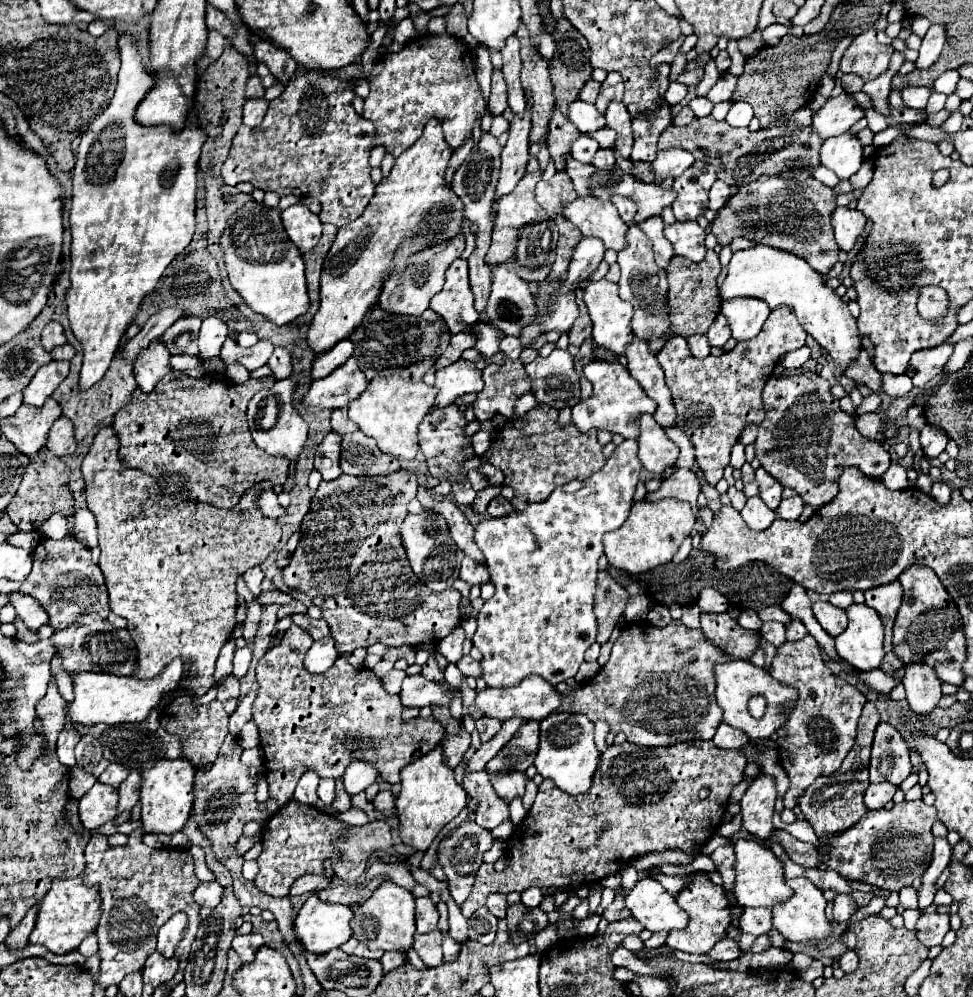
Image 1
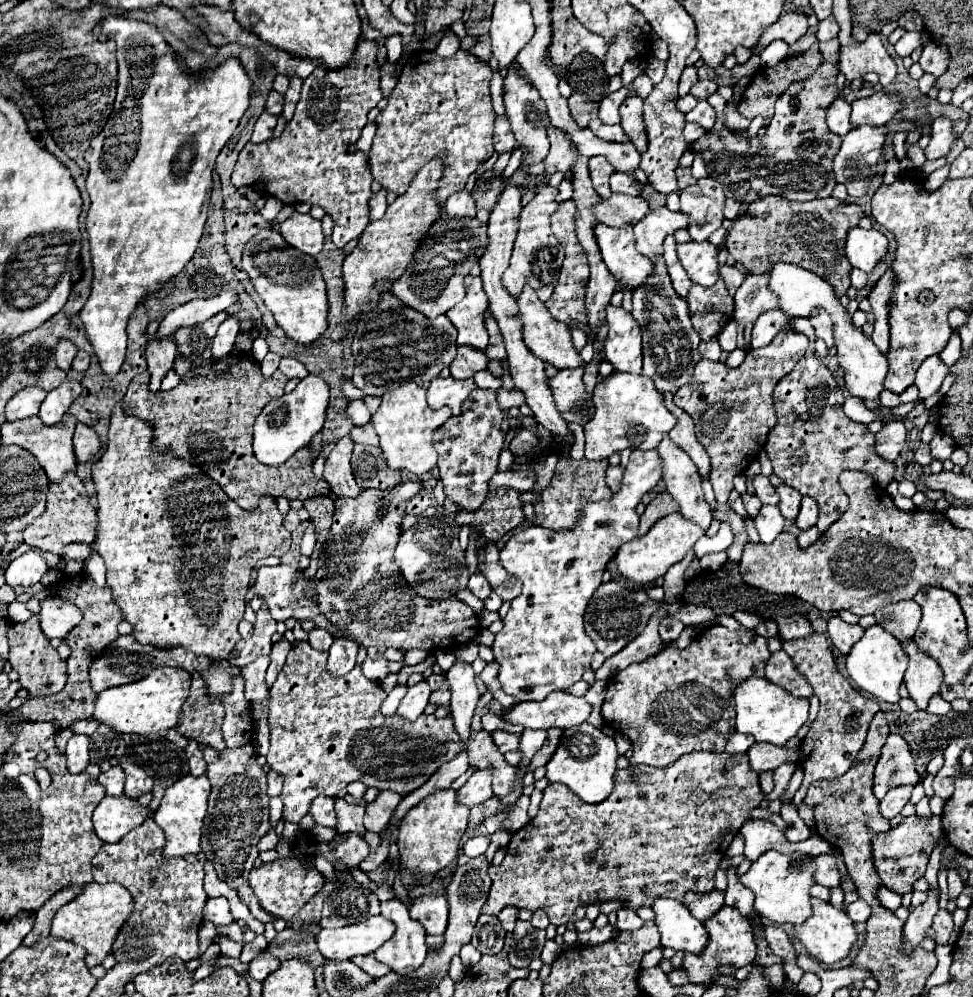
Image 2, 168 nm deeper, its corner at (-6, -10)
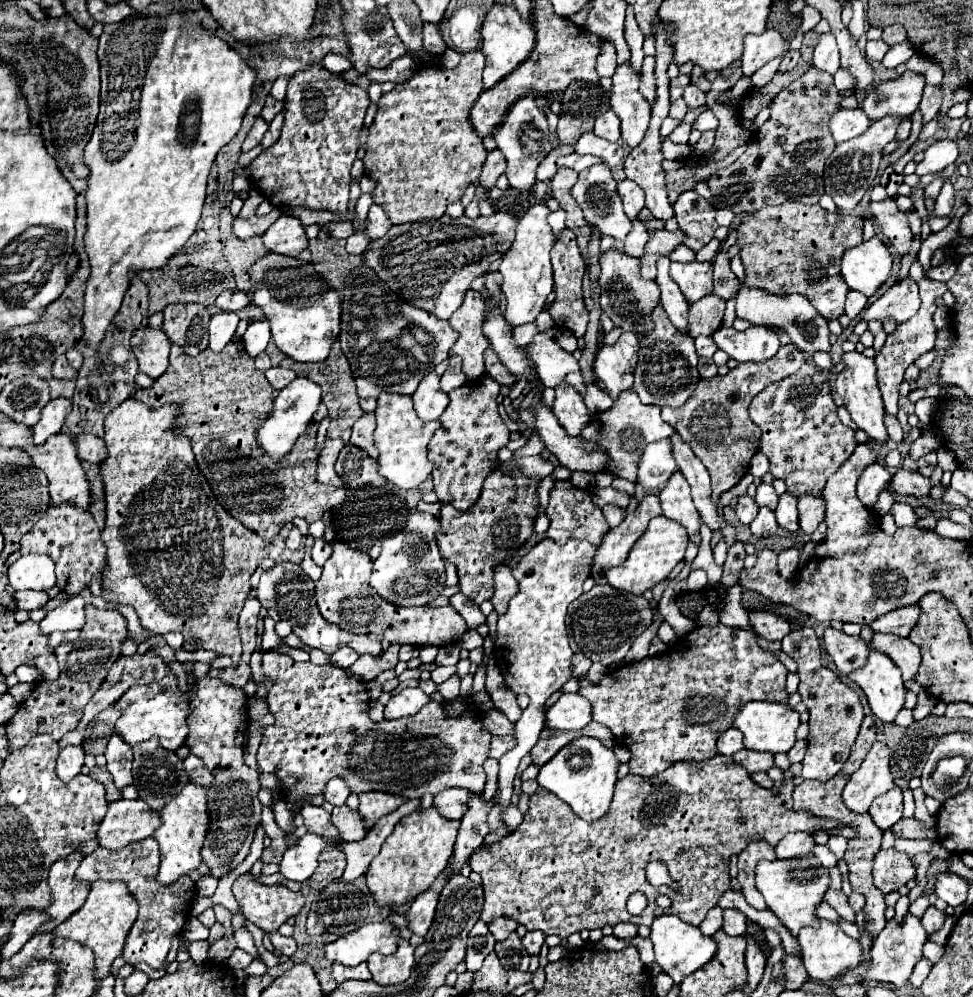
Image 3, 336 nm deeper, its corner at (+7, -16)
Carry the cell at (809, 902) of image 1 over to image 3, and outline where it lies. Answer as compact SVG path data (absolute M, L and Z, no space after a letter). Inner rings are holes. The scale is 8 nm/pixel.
M820 920L818 928L802 928L802 932L798 934L798 942L802 946L802 960L806 964L806 970L814 980L836 980L864 962L862 946L858 944L858 940L844 934L838 924L832 924L828 920Z

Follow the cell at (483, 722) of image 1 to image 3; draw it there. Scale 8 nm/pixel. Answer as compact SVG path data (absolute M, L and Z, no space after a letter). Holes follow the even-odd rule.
M494 736L490 742L490 756L492 758L500 758L506 752L510 752L516 746L516 738L514 736Z

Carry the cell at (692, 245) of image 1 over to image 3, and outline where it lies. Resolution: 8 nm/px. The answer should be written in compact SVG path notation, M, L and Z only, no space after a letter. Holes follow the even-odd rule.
M672 262L670 276L680 286L682 294L686 296L690 304L712 294L712 264L710 262L692 262L692 264Z

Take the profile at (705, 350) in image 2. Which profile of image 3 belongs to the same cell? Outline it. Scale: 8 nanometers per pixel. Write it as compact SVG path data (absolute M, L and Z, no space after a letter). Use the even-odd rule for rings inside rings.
M700 336L700 338L696 338L694 340L696 342L696 352L698 352L698 356L702 356L702 358L712 358L714 356L714 352L718 350L718 346L716 346L716 342L708 336Z

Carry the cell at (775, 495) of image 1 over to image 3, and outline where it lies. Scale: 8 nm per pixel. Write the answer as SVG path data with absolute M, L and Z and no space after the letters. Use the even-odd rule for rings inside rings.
M782 494L780 504L776 508L778 524L788 532L798 532L798 496L794 494Z

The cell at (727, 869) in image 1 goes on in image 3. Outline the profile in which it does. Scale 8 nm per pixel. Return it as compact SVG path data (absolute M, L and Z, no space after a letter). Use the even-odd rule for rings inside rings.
M724 910L724 926L722 930L728 936L744 936L746 934L746 916L738 910Z

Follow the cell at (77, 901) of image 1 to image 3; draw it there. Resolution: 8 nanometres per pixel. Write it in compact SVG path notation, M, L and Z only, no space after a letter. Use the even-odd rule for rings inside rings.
M94 882L84 906L78 912L74 912L74 916L70 916L66 922L58 924L54 928L54 934L90 946L96 954L96 980L102 980L110 974L112 962L122 954L126 936L132 924L136 922L136 916L138 902L134 900L124 882Z

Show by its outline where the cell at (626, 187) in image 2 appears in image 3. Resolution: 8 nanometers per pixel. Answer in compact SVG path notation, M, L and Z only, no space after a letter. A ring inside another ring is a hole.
M624 180L618 184L618 194L622 196L622 202L624 202L624 212L626 216L630 216L630 220L634 220L640 210L644 208L644 196L642 196L642 190L630 182L630 180Z

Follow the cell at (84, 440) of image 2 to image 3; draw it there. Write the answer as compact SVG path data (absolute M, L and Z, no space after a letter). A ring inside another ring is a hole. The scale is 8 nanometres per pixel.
M82 434L76 438L76 448L78 448L78 458L84 462L92 464L102 464L108 458L108 450L102 438L94 434Z

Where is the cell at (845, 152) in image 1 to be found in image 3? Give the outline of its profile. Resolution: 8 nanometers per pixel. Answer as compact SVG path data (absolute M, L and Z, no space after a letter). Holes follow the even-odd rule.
M886 116L878 122L874 122L870 126L868 132L864 132L862 136L854 138L854 140L846 140L840 142L834 152L830 154L830 158L826 160L826 170L824 170L824 184L826 184L826 194L832 196L832 200L836 202L838 210L842 212L850 212L866 194L866 190L874 184L876 180L876 172L882 160L882 148L894 140L898 124L906 118L912 116Z

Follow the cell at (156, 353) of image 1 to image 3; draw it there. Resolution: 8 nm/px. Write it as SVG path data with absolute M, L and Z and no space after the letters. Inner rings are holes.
M142 328L132 336L132 352L138 358L140 372L148 374L152 380L164 374L168 368L170 340L160 328Z

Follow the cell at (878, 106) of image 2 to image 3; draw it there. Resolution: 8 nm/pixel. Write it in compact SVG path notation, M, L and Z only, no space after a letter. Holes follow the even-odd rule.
M906 70L896 80L882 82L882 86L868 92L860 108L870 116L870 120L880 120L884 116L908 116L918 108L924 86L926 80L922 74Z

